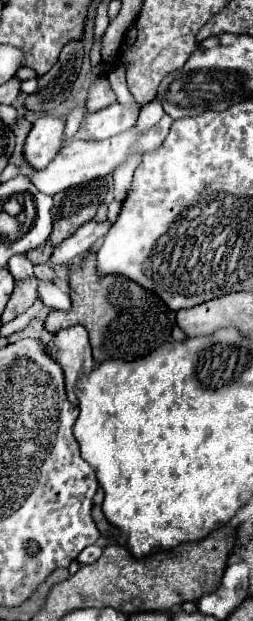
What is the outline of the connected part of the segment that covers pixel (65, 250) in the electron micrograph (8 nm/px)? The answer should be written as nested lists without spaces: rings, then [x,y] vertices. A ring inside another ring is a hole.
[[[91,219],[73,237],[69,237],[61,245],[57,245],[49,263],[51,265],[69,265],[71,261],[75,261],[75,257],[87,253],[109,231],[109,227],[111,227],[109,221],[99,223],[97,219]]]

